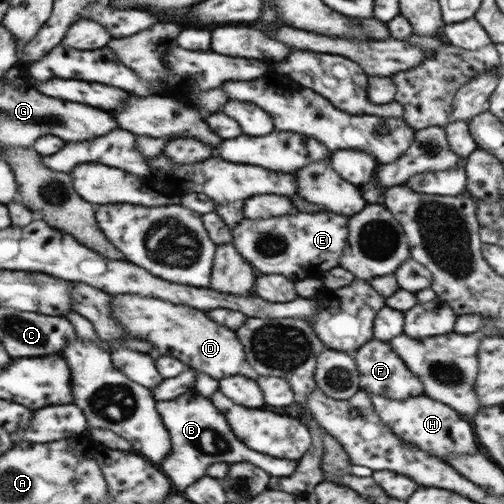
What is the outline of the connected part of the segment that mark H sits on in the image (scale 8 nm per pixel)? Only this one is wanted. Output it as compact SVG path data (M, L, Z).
M371 394L375 413L380 420L404 443L417 446L432 456L446 460L448 454L476 454L476 436L472 424L462 420L450 406L438 403L429 396L409 396L406 400L394 400L393 397Z

